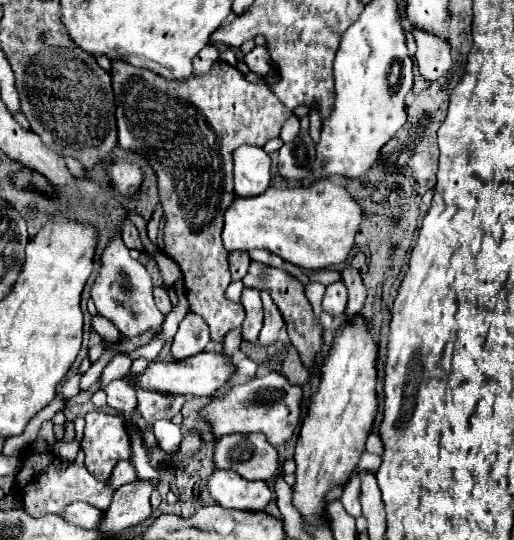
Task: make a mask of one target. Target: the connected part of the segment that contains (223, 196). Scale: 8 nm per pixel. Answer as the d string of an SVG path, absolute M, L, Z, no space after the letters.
M216 61L206 75L190 75L182 81L168 81L152 71L136 69L130 63L112 63L112 85L116 97L118 145L144 155L158 175L158 191L166 215L164 253L182 269L190 311L206 319L212 341L222 341L230 329L240 327L244 321L242 305L224 295L230 285L230 271L228 251L222 245L220 233L224 213L232 205L232 199L236 199L232 187L232 153L240 145L262 147L266 141L278 137L282 123L292 111L284 107L264 83L248 83L236 67L224 61Z

